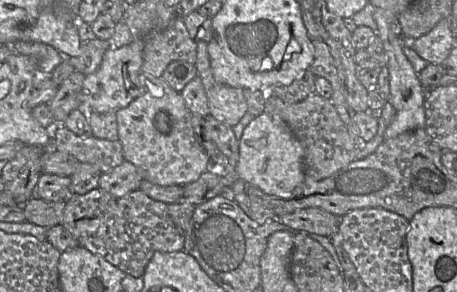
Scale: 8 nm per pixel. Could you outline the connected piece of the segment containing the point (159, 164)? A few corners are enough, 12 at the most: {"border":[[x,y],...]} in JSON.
{"border":[[141,73],[115,111],[124,159],[157,185],[209,170],[182,95]]}

